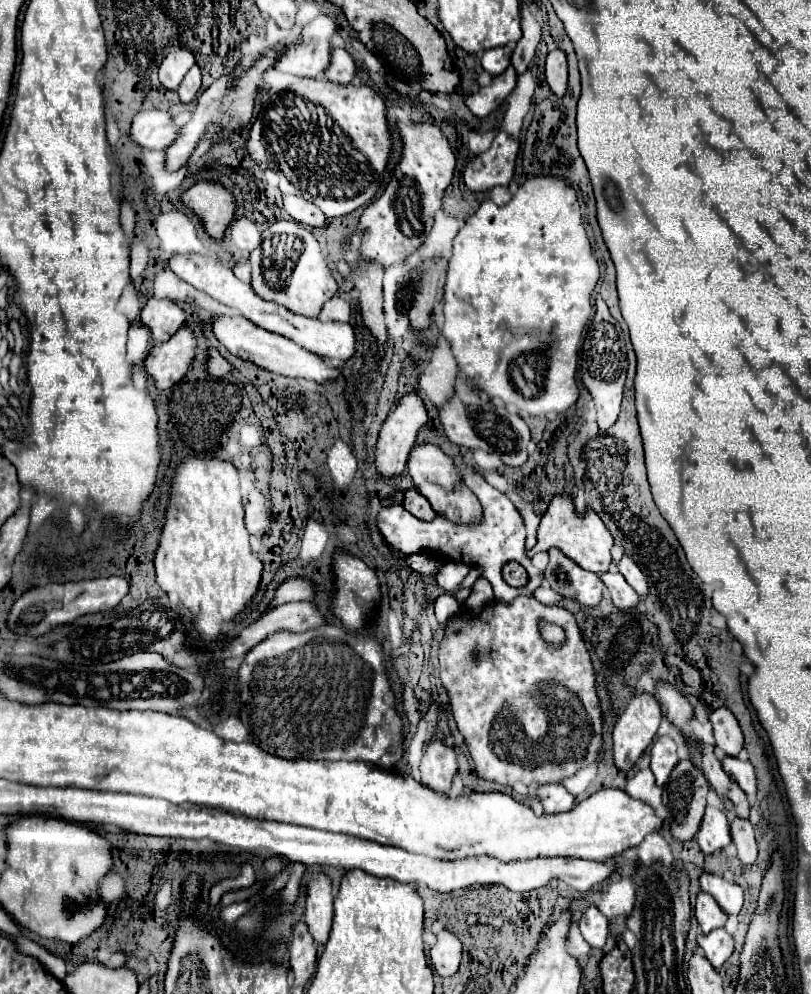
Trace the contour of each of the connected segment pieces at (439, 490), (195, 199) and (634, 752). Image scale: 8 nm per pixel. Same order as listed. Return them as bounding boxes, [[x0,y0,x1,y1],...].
[[406,443,482,523],[180,179,236,243],[614,697,662,771]]

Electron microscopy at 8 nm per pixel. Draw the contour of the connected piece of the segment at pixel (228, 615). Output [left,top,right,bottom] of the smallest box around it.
[154,455,262,645]

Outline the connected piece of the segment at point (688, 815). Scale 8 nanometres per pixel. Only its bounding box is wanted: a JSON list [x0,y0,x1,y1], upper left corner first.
[662,757,708,841]

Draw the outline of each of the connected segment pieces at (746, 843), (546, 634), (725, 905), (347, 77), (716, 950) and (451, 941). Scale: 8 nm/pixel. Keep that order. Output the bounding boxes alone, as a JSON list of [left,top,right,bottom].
[[730,819,758,865],[540,621,565,645],[700,873,744,915],[324,47,356,83],[698,927,734,969],[430,931,462,977]]

